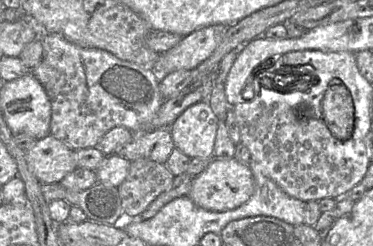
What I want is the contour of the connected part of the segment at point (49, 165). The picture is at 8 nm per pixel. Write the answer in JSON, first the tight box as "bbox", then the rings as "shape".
{"bbox":[26,134,77,184],"shape":[[[49,134],[26,153],[30,171],[41,184],[59,183],[77,168],[75,150]]]}

